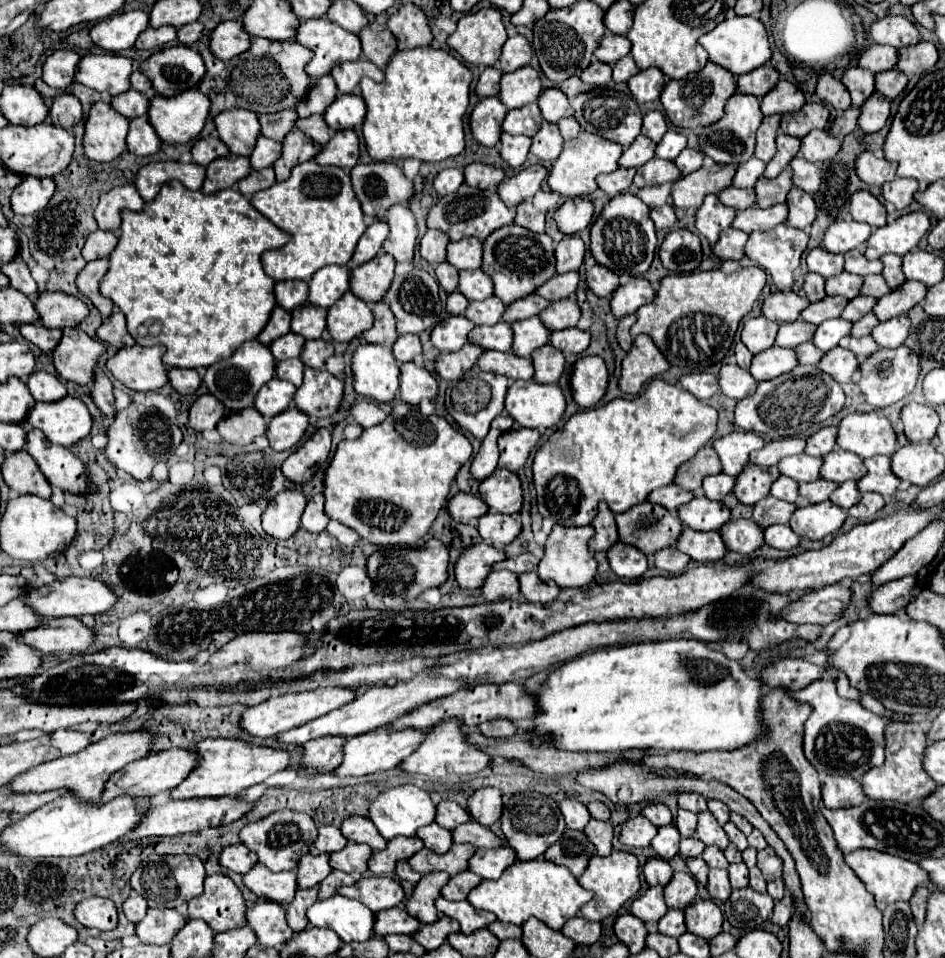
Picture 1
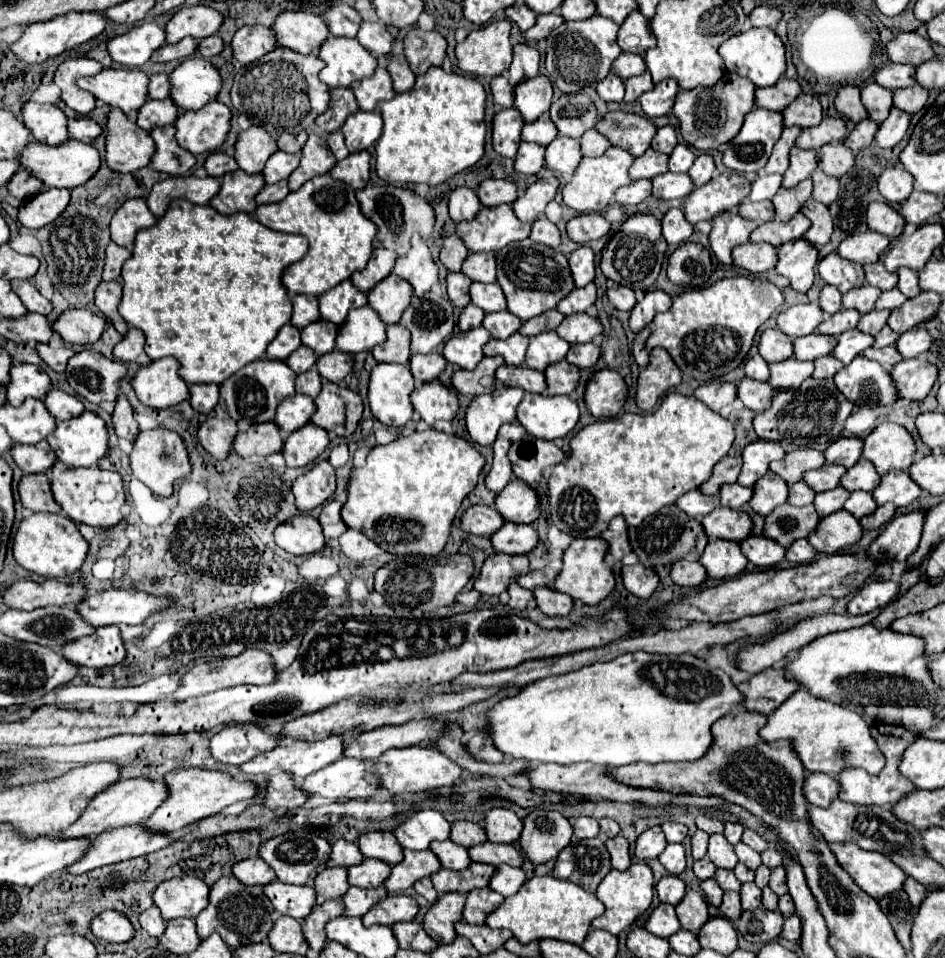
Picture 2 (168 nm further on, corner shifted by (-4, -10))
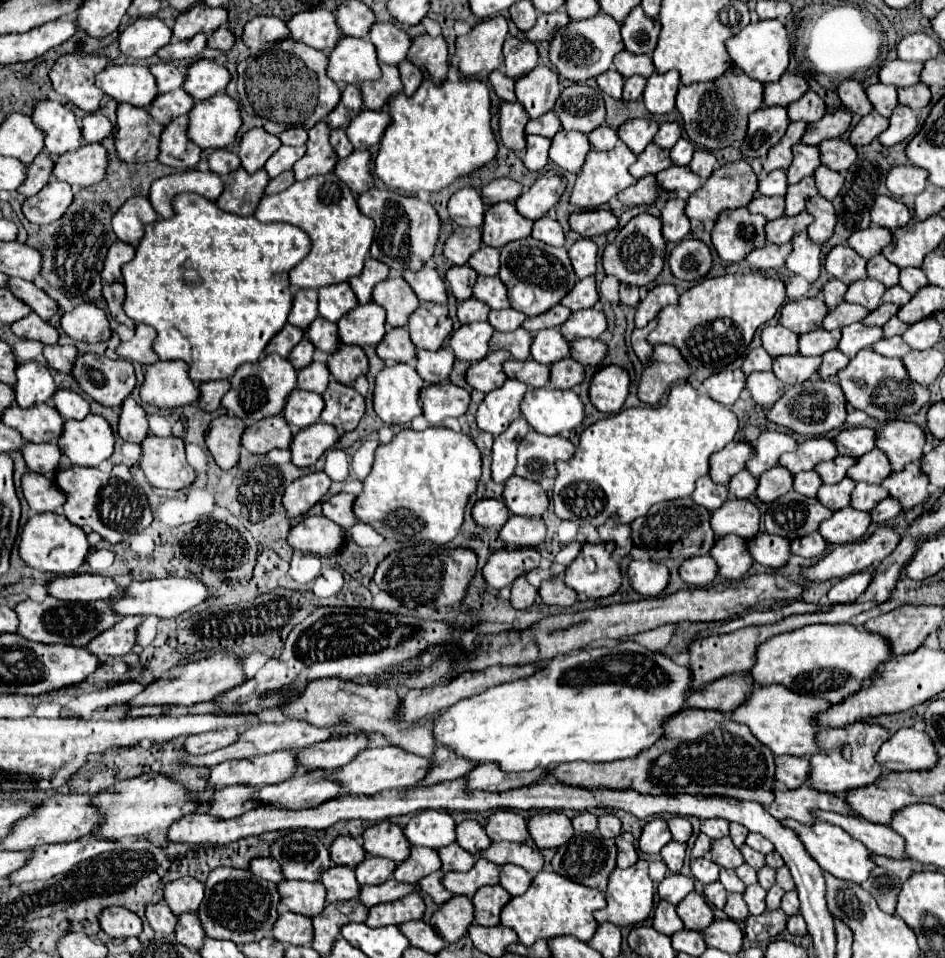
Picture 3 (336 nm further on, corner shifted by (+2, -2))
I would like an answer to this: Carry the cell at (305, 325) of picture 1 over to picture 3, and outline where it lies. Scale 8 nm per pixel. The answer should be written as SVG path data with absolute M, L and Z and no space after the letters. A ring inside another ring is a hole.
M320 316L306 328L306 336L310 338L310 342L318 350L322 350L326 354L332 354L338 348L338 344L340 344L336 324L334 322L328 322L328 320L320 318Z

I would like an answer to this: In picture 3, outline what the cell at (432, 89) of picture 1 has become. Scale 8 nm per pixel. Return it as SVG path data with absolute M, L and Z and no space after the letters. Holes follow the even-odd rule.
M424 78L412 96L398 92L388 98L386 106L392 122L380 138L378 156L374 160L374 172L388 188L396 188L406 194L416 194L418 190L438 192L450 182L454 182L454 178L470 174L474 168L484 166L496 156L498 146L490 130L490 90L480 80L444 80L442 84L434 84L432 80Z

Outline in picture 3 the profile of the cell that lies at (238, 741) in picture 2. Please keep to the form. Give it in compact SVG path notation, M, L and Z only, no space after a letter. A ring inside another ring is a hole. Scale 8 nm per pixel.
M224 728L224 730L212 730L212 732L202 732L202 734L194 734L188 736L188 740L184 742L184 748L198 756L198 754L210 754L214 750L220 750L232 742L238 740L238 730L236 728Z

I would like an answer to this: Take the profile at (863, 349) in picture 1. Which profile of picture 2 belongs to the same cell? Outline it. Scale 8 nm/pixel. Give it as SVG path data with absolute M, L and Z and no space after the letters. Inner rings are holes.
M886 346L886 348L868 348L864 350L864 356L870 360L880 362L884 368L892 368L894 364L898 364L902 360L900 352L896 350L896 346Z

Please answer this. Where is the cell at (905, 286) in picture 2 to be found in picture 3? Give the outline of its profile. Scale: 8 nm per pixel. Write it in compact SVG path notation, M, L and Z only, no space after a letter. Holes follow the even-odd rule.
M902 268L900 270L900 286L906 292L914 294L918 288L922 288L926 284L928 284L928 280L926 280L922 268Z

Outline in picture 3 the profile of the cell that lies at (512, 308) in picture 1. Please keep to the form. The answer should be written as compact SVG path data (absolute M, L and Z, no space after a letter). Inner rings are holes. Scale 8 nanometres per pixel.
M556 304L554 308L546 310L544 314L538 314L534 318L526 318L522 328L528 332L538 332L542 328L554 328L554 326L560 326L568 316L570 316L570 310L562 304Z

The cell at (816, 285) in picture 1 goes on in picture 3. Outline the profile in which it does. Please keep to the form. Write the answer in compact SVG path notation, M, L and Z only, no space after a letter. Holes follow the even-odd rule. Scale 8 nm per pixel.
M832 278L832 280L824 286L824 290L822 290L822 292L824 292L824 302L826 302L826 306L828 306L830 310L834 310L834 308L842 302L846 290L848 290L848 286L846 286L844 282Z

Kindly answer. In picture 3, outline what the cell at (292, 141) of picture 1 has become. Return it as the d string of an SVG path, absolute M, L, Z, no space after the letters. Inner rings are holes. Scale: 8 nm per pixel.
M326 122L314 124L314 128L308 132L306 154L294 164L296 180L304 180L314 174L326 174L334 168L334 164L338 162L338 156L330 148L328 136L330 136L330 128Z

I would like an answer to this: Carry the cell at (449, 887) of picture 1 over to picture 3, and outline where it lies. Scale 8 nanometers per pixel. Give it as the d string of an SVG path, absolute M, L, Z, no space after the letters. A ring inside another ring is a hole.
M482 886L474 898L474 922L484 926L496 926L498 924L498 912L504 908L504 904L510 900L510 894L502 886Z

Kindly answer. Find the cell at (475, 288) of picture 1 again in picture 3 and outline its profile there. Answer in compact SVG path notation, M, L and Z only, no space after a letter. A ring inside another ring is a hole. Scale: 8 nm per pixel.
M478 276L476 284L472 288L472 296L488 304L490 308L508 308L508 298L506 298L506 286L498 276L488 278L488 276Z

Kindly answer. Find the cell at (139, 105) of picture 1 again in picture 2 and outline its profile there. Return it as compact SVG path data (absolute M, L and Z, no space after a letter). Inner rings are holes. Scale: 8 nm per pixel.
M170 98L168 100L148 100L148 104L140 108L136 124L150 132L154 128L174 124L178 116L180 116L180 108L176 108L176 104L172 104Z

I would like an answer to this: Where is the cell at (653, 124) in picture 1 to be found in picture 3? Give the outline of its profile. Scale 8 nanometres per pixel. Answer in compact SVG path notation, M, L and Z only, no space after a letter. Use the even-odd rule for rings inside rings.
M664 122L660 124L656 136L654 136L654 144L662 146L662 148L672 148L676 144L676 140L680 138L680 124L678 122Z

